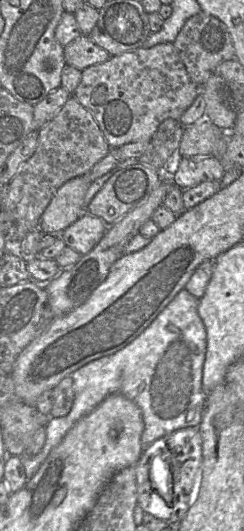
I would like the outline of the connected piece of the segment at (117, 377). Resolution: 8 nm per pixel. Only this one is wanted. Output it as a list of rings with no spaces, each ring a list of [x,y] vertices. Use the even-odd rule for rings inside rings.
[[[183,288],[129,344],[113,354],[88,362],[71,374],[75,390],[71,410],[62,417],[50,416],[45,426],[46,440],[39,453],[19,455],[27,481],[71,427],[111,394],[122,394],[141,409],[143,446],[178,429],[199,427],[207,397],[202,386],[207,336],[205,325],[198,314],[198,305],[199,299]]]

